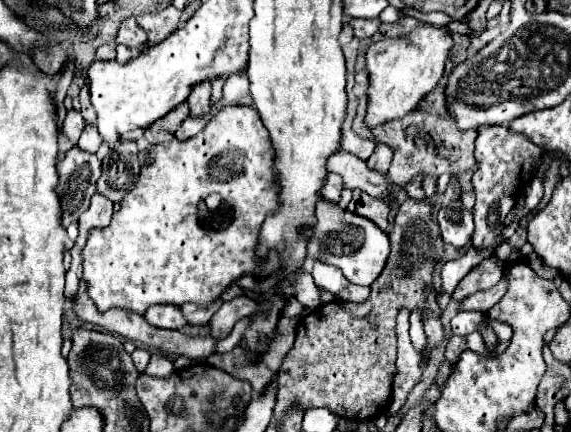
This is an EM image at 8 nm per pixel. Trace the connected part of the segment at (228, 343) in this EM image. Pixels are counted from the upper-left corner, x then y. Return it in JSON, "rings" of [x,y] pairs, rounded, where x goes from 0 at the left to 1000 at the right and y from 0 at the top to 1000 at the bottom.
{"rings":[[[436,734],[424,736],[415,750],[412,750],[405,773],[380,794],[378,815],[396,817],[405,813],[422,787],[426,769],[436,757]]]}

